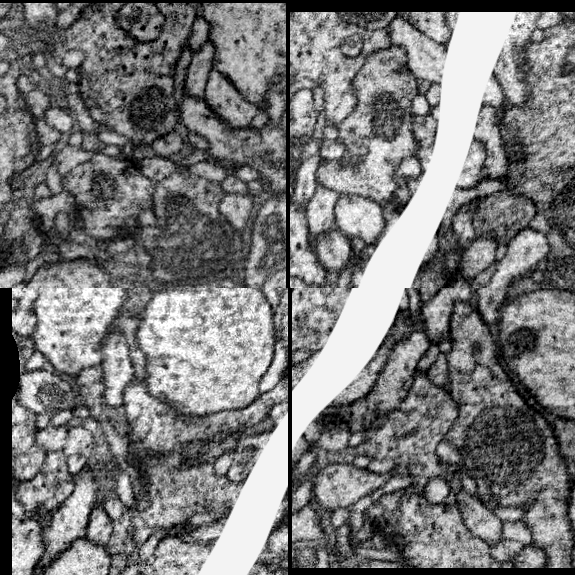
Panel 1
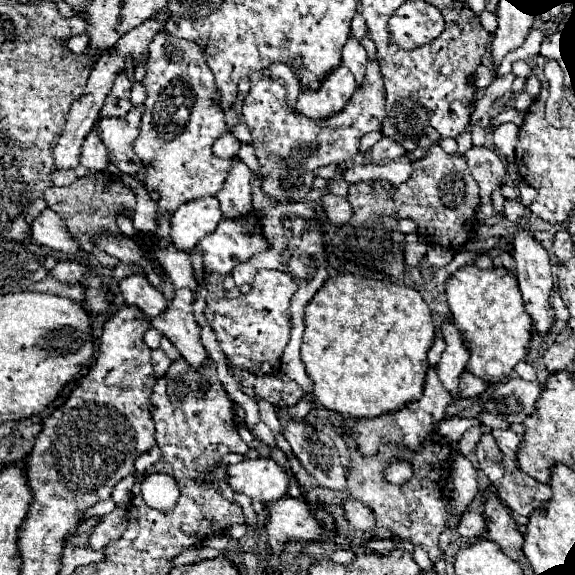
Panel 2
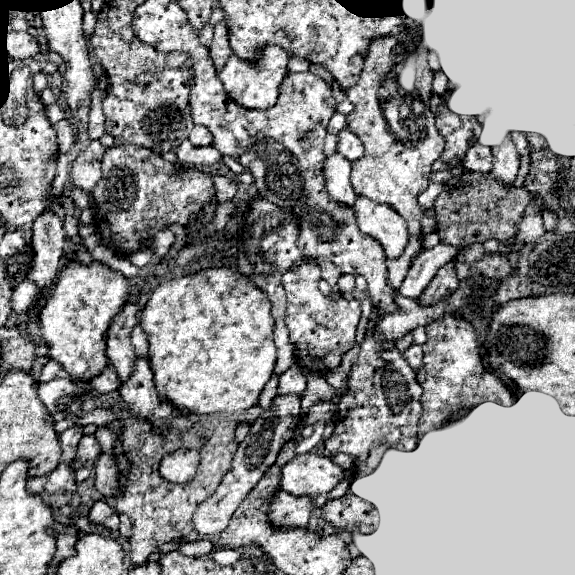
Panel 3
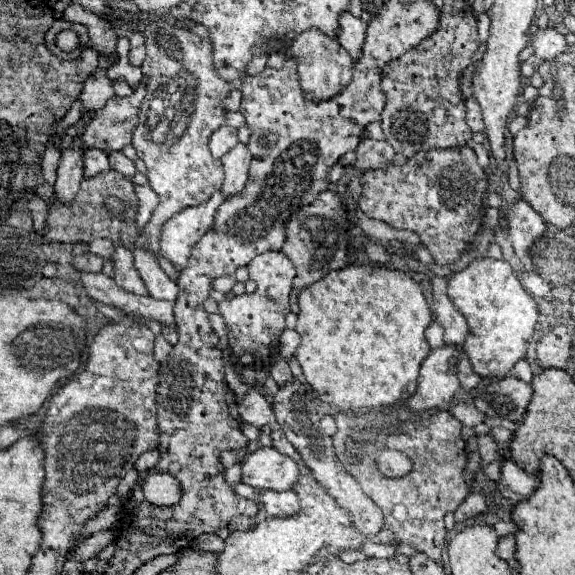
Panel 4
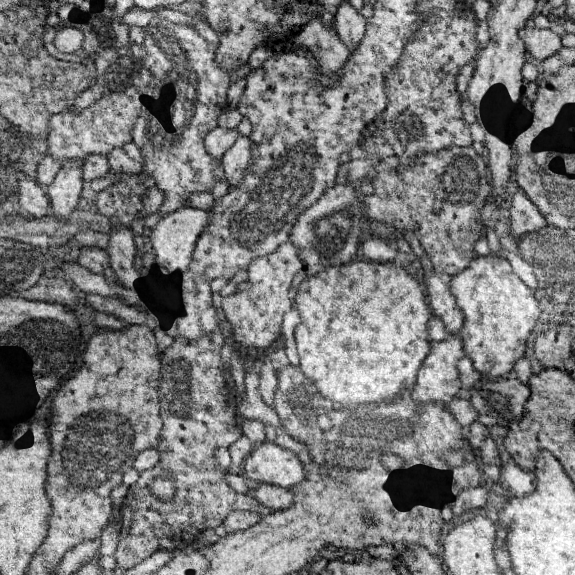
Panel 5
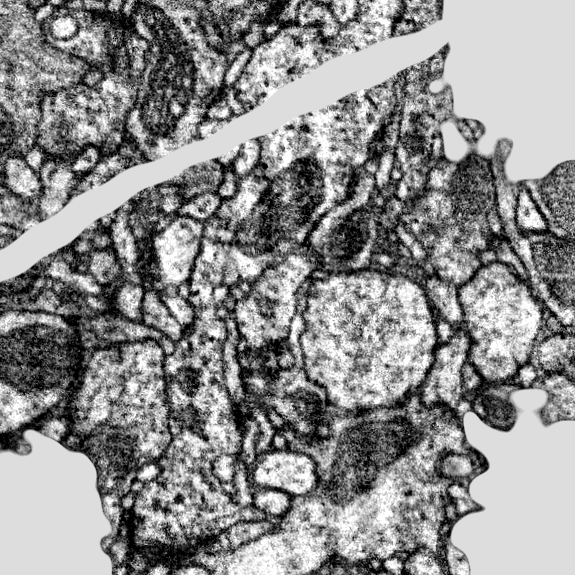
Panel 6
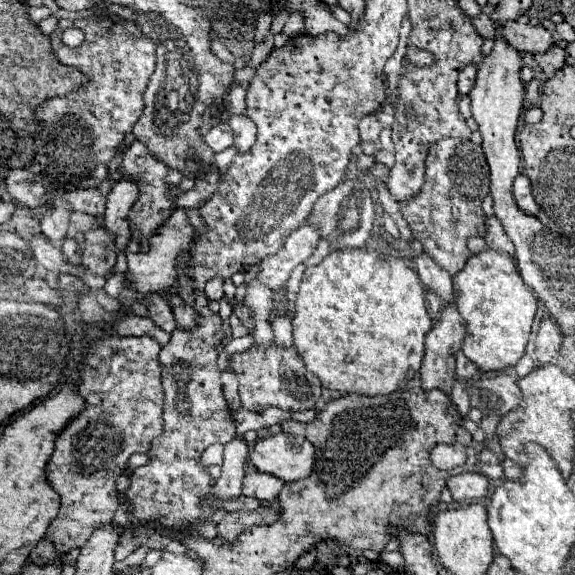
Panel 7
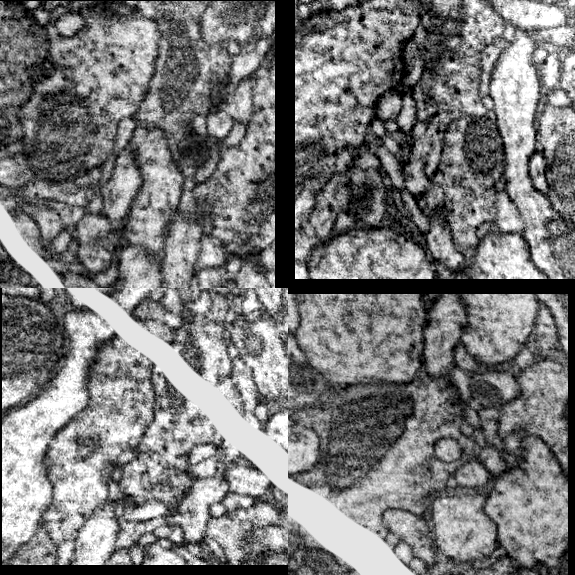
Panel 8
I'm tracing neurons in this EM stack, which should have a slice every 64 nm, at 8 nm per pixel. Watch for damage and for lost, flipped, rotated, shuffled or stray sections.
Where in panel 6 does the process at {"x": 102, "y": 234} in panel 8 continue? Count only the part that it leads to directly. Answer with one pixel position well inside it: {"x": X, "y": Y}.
{"x": 103, "y": 266}

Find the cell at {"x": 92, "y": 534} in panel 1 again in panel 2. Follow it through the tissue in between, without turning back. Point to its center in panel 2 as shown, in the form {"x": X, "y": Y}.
{"x": 473, "y": 526}

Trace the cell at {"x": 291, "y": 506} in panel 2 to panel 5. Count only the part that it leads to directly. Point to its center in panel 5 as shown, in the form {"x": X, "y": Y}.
{"x": 276, "y": 499}

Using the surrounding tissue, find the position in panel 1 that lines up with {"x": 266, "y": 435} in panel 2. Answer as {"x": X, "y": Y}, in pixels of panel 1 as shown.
{"x": 330, "y": 436}

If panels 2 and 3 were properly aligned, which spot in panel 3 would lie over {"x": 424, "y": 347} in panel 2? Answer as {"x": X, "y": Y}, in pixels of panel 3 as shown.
{"x": 150, "y": 347}

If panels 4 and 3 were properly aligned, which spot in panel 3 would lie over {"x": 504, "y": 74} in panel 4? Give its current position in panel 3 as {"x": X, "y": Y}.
{"x": 70, "y": 74}

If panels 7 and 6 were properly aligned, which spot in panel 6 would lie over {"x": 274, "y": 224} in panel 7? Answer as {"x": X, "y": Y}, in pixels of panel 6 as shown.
{"x": 280, "y": 235}

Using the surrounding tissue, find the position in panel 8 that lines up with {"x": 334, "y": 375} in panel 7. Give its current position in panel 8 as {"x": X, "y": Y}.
{"x": 337, "y": 371}

